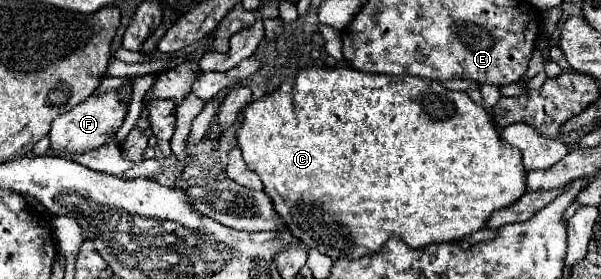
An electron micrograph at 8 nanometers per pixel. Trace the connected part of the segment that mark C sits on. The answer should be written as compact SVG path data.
M349 66L335 68L299 68L295 76L289 76L277 90L267 92L263 98L253 100L243 110L243 120L237 130L237 146L243 152L245 166L253 170L261 182L263 190L269 194L275 210L285 220L287 228L295 238L305 242L309 248L315 248L333 260L337 258L361 258L369 252L379 250L389 238L399 238L411 248L423 248L433 242L451 242L469 236L483 228L485 220L499 208L511 206L525 192L525 168L517 148L501 144L495 126L485 112L477 106L465 92L447 90L437 80L425 80L419 76L389 76L389 74L369 74Z

